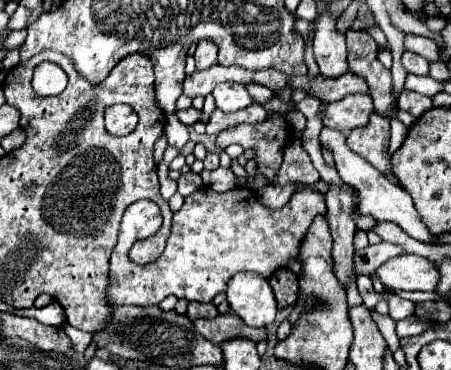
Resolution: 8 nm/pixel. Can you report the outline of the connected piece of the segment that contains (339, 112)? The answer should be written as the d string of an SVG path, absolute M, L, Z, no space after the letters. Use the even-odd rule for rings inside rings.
M347 96L327 106L323 124L333 130L349 132L357 126L365 126L369 122L371 112L373 112L373 102L369 96Z

